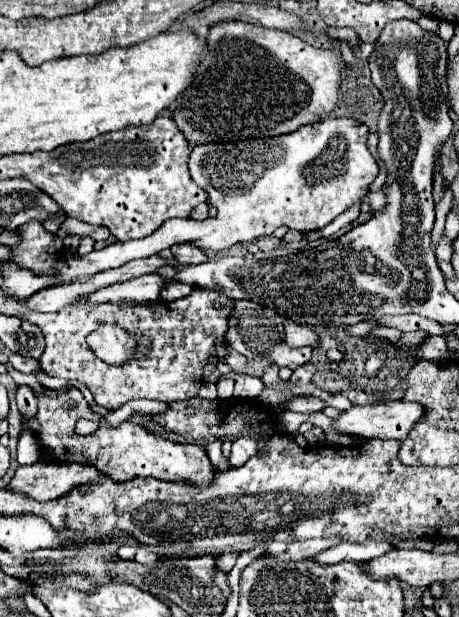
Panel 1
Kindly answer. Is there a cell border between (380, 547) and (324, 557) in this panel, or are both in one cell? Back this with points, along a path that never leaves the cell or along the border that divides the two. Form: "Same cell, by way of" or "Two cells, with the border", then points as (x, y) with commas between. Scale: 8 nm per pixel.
Same cell, by way of (351, 550)

